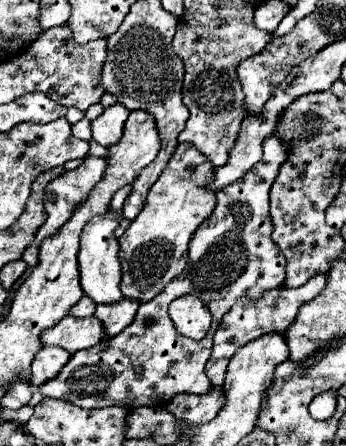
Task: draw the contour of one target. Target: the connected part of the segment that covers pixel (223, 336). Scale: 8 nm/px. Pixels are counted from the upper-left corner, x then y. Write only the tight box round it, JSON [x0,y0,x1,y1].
[205,274,327,386]

